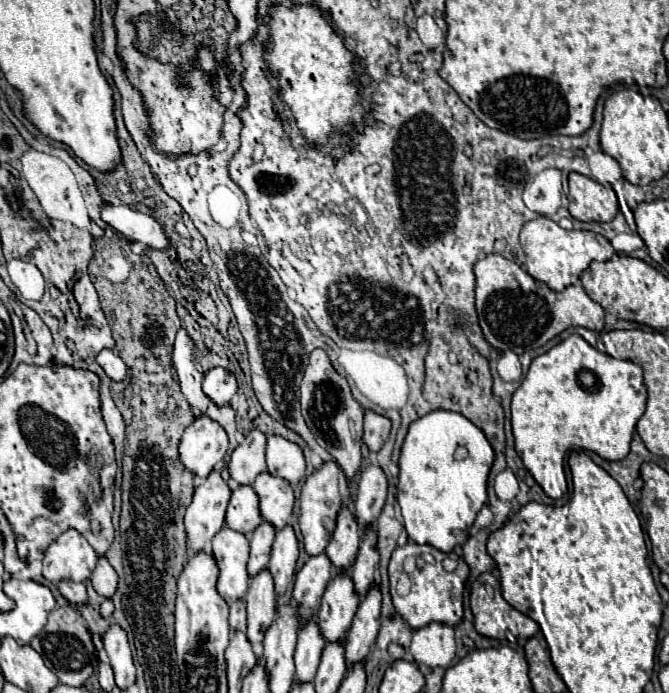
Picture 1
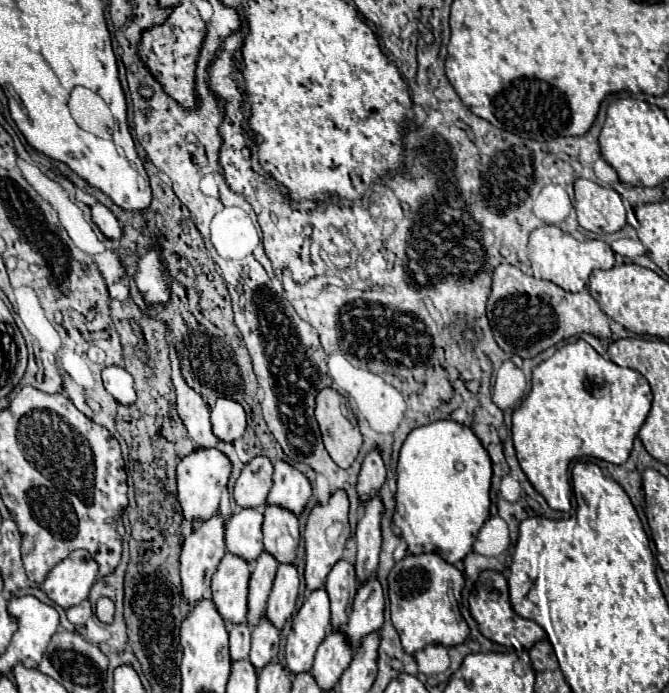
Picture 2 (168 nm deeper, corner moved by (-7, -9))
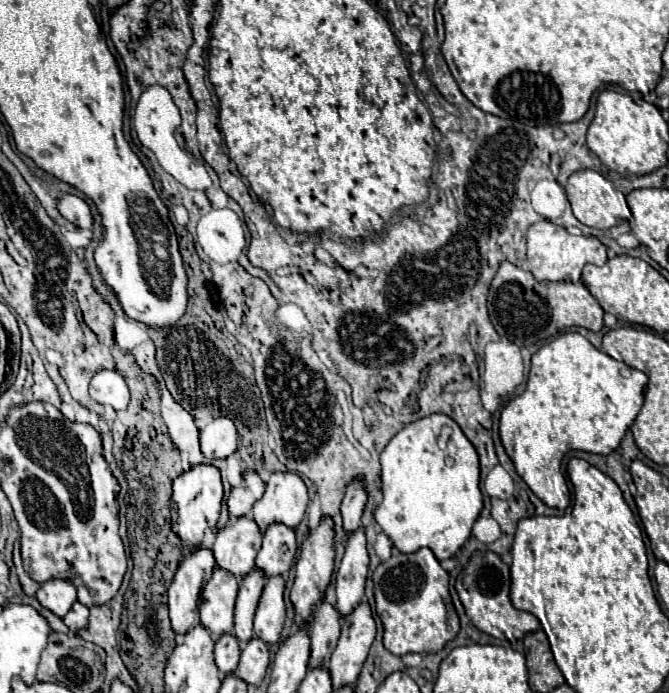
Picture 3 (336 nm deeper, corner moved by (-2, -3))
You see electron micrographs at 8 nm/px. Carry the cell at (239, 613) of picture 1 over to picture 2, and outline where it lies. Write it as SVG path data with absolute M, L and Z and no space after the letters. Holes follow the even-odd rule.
M244 622L230 624L228 634L230 634L230 658L232 658L232 662L246 660L248 652L250 652L250 628Z

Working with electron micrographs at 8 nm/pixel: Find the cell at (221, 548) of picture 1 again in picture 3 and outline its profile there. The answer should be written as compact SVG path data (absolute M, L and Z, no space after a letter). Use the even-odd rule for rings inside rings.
M215 566L209 582L201 594L201 624L209 628L213 636L233 632L233 610L237 598L237 576Z

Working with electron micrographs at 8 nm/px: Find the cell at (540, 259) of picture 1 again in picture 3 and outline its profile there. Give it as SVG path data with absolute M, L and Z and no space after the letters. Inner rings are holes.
M541 220L527 230L527 262L531 274L541 282L573 282L581 280L581 270L585 264L601 266L607 262L607 248L595 236L573 236L563 226L557 226L549 220Z

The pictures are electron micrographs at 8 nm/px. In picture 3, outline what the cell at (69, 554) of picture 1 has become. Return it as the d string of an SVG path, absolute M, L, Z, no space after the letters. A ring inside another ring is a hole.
M55 578L41 584L35 596L45 608L53 610L59 618L63 618L77 600L77 588L69 578Z

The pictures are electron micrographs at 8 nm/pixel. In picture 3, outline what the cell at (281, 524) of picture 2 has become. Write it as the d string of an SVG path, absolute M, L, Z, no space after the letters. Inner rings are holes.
M273 522L263 532L263 546L257 554L255 564L265 572L265 576L287 574L293 564L295 552L295 532L281 522Z

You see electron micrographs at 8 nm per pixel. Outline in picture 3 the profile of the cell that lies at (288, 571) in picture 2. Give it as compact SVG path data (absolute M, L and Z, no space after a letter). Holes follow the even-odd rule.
M281 574L269 576L259 600L259 608L255 612L255 626L253 626L255 638L265 640L267 644L277 642L281 636L281 628L285 622L283 592L285 592L285 578Z

